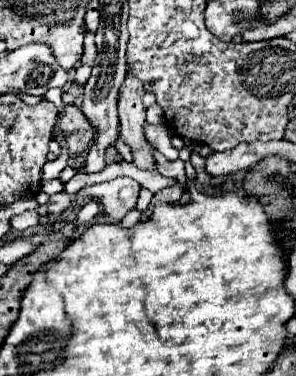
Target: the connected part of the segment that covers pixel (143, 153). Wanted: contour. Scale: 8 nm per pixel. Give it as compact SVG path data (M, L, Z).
M126 77L122 87L120 87L120 97L118 97L118 111L120 111L120 137L128 143L128 147L134 151L134 165L140 169L156 169L152 151L154 147L146 141L144 137L144 123L146 123L146 107L142 105L142 95L144 95L144 85L136 77Z

